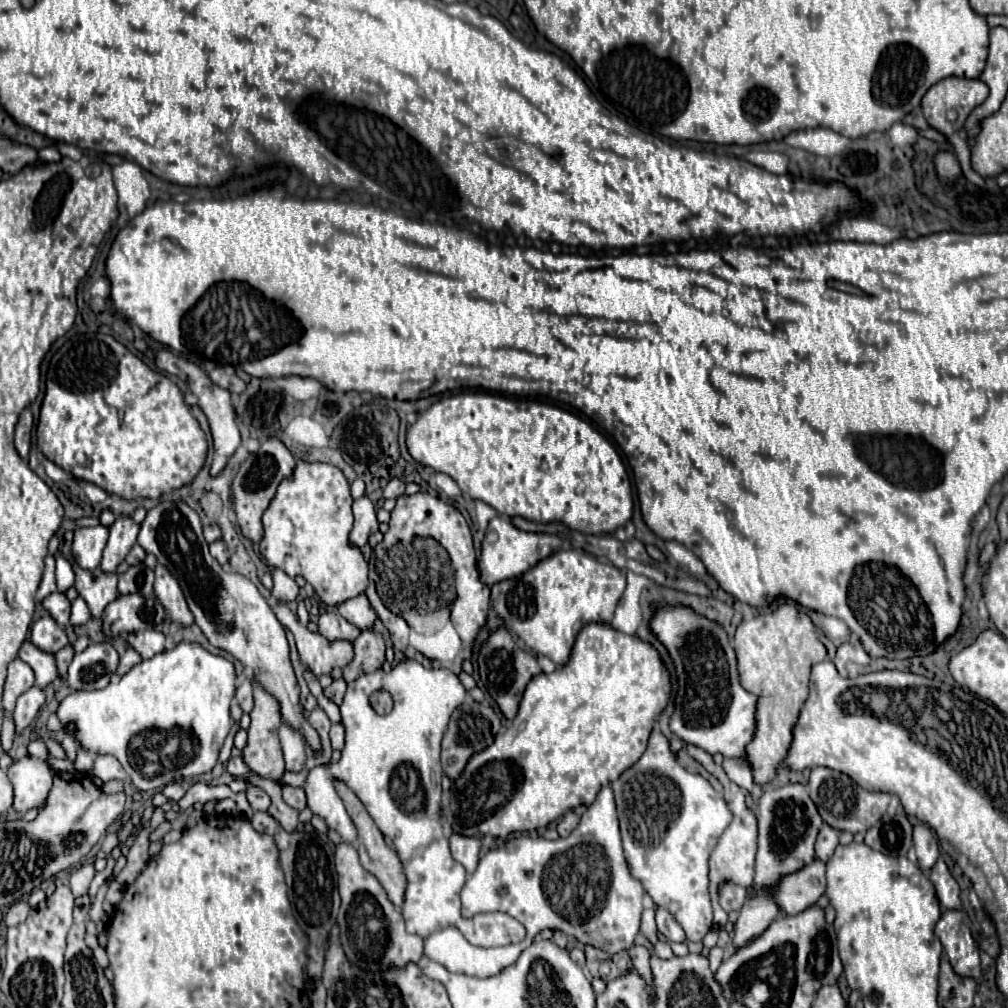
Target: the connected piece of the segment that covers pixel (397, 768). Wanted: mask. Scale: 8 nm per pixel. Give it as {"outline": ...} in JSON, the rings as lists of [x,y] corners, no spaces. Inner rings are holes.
{"outline":[[[414,659],[398,663],[390,673],[378,669],[348,683],[346,699],[340,705],[342,725],[346,729],[342,759],[308,771],[304,791],[310,811],[322,817],[328,829],[336,831],[344,843],[354,843],[356,827],[346,815],[344,803],[338,799],[332,783],[334,779],[344,781],[360,797],[382,835],[394,835],[392,845],[406,871],[416,853],[444,835],[440,741],[452,711],[462,705],[464,697],[466,689],[456,673],[448,669],[426,669]],[[378,689],[390,691],[394,699],[394,709],[388,715],[378,715],[370,707],[368,697]]]}

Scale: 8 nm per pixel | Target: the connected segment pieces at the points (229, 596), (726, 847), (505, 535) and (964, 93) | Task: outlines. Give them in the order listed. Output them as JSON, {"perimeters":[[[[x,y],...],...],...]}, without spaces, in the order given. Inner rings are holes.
{"perimeters":[[[[162,501],[146,513],[146,519],[140,525],[138,543],[146,553],[156,555],[158,563],[176,577],[194,621],[210,645],[232,653],[232,657],[236,657],[244,667],[252,669],[256,683],[260,683],[266,693],[276,697],[282,719],[304,737],[310,749],[322,751],[320,737],[304,717],[304,709],[300,705],[300,687],[288,657],[290,649],[282,623],[276,619],[266,599],[248,577],[228,575],[210,555],[208,543],[202,537],[198,513],[184,501]]],[[[686,745],[684,749],[688,751],[688,755],[690,755],[692,759],[696,759],[706,771],[710,771],[710,773],[724,785],[724,799],[726,799],[726,803],[728,803],[728,809],[730,809],[732,815],[734,815],[730,827],[728,827],[726,833],[720,837],[720,841],[718,841],[718,845],[716,845],[716,849],[714,849],[714,853],[712,853],[712,857],[710,857],[710,897],[712,897],[712,907],[714,907],[714,925],[716,925],[716,927],[724,927],[724,925],[728,923],[728,913],[720,907],[718,889],[720,889],[720,885],[724,885],[724,883],[734,883],[734,885],[742,885],[742,887],[750,887],[750,885],[753,884],[757,852],[757,818],[748,811],[748,807],[746,807],[746,803],[744,803],[744,793],[742,793],[742,789],[726,777],[724,769],[714,763],[714,759],[712,759],[710,753],[706,753],[704,749],[700,749],[700,747],[696,747],[696,745]]],[[[494,517],[488,525],[488,529],[492,529],[496,533],[496,541],[482,541],[482,551],[480,551],[480,559],[478,559],[478,571],[480,571],[480,579],[486,585],[494,585],[500,583],[504,579],[512,579],[518,577],[522,573],[526,573],[528,569],[532,569],[538,561],[542,561],[544,557],[552,555],[554,551],[562,549],[562,539],[558,535],[538,535],[538,533],[526,533],[516,529],[510,519],[504,517]]],[[[946,77],[946,79],[938,81],[934,87],[930,87],[928,93],[926,93],[924,99],[922,99],[922,111],[924,111],[926,121],[930,123],[930,127],[942,131],[942,133],[950,139],[950,143],[954,145],[956,157],[958,157],[958,161],[960,161],[960,167],[962,167],[964,177],[966,177],[968,181],[972,181],[974,185],[978,185],[978,187],[984,185],[984,179],[972,169],[970,147],[967,138],[964,137],[964,135],[960,135],[960,131],[962,131],[962,123],[966,121],[966,117],[970,115],[970,111],[972,111],[974,107],[978,107],[986,97],[988,97],[988,87],[986,87],[980,79]],[[950,109],[954,109],[954,111],[958,113],[958,119],[956,119],[956,121],[948,121],[948,119],[946,119],[946,113],[948,113]]]]}

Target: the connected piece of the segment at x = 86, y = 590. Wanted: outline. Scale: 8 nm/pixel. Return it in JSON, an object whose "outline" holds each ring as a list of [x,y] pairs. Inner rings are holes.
{"outline":[[[68,547],[62,549],[62,555],[72,563],[74,573],[76,573],[76,591],[78,595],[86,601],[86,605],[90,607],[92,617],[100,617],[104,607],[114,601],[118,597],[118,589],[116,589],[116,575],[108,575],[104,573],[100,567],[96,569],[82,569],[78,567],[70,555],[68,555]]]}

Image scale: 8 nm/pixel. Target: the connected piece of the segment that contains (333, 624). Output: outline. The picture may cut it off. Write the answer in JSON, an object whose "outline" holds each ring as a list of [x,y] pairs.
{"outline":[[[326,611],[318,619],[318,633],[324,635],[328,641],[354,641],[360,635],[360,629],[356,629],[352,623],[348,623],[344,617],[336,615],[336,611]]]}

